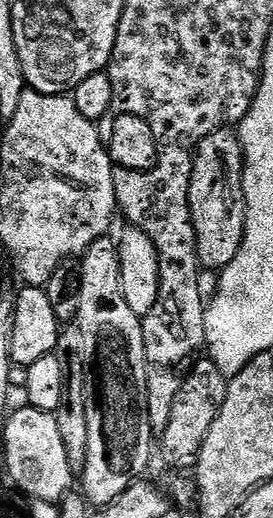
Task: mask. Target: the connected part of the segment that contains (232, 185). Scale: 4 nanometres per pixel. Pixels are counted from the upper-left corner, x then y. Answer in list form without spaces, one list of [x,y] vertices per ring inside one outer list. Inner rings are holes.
[[[224,128],[205,136],[191,163],[189,208],[197,240],[197,256],[204,271],[221,272],[237,256],[245,228],[243,195],[243,145],[234,129]]]

